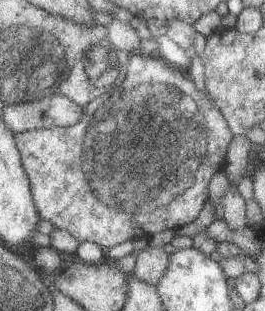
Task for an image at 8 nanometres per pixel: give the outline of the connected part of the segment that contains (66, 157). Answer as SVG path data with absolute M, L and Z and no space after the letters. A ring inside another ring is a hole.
M144 53L133 54L130 73L124 83L115 84L111 91L84 106L84 116L81 123L74 126L45 128L17 134L18 146L24 155L24 164L32 179L33 191L42 217L50 220L56 227L69 230L82 242L95 242L104 250L117 247L117 245L121 245L123 241L129 241L129 239L142 244L160 231L165 231L166 229L177 230L185 227L185 225L195 223L197 217L201 215L201 211L205 209L205 203L211 197L211 181L213 181L213 177L219 171L225 170L228 165L230 147L236 137L237 135L232 130L224 111L221 111L216 103L208 97L206 91L202 91L197 87L197 83L193 81L190 72L184 67L174 65L157 53L150 56ZM157 127L161 131L161 151L157 151Z

